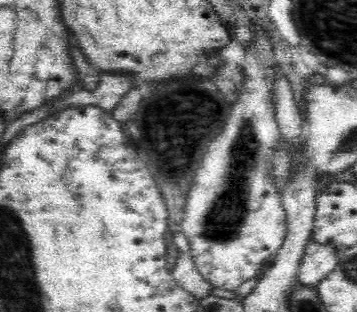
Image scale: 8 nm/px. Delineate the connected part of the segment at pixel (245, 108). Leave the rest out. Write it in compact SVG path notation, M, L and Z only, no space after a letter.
M253 22L252 40L244 47L244 62L240 65L241 93L233 104L229 117L223 119L223 130L209 143L202 155L203 163L195 173L193 185L188 189L189 195L181 220L181 232L190 242L187 252L193 258L199 274L213 287L229 291L235 290L247 280L260 277L270 260L281 249L287 233L281 193L275 187L277 180L272 175L272 162L276 159L277 143L282 135L276 120L272 94L277 87L275 83L279 79L279 73L270 40L267 30Z

